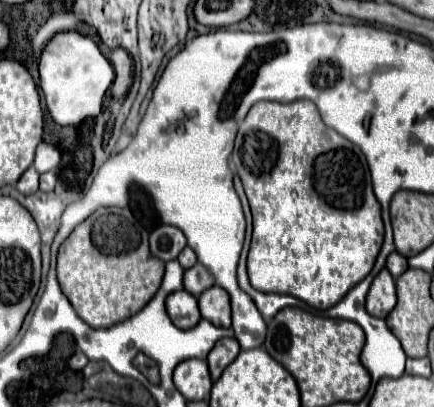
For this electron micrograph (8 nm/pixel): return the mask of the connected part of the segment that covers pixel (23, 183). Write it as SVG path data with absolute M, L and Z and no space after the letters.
M29 167L23 175L21 175L21 179L17 181L17 191L21 191L23 195L31 195L31 193L35 193L39 189L39 173L33 169L33 167Z

